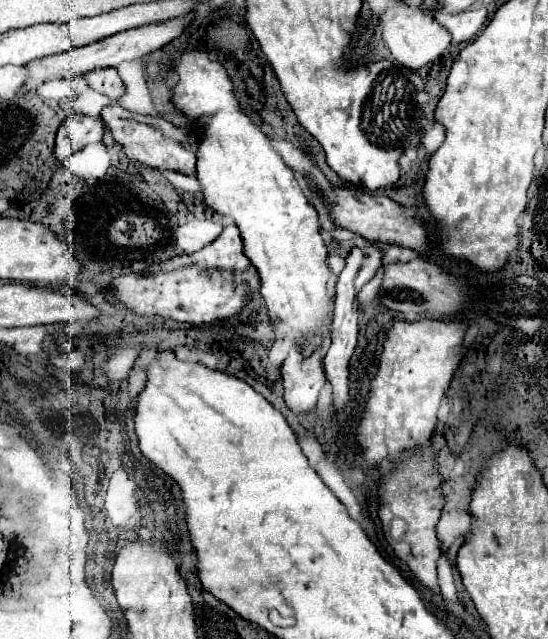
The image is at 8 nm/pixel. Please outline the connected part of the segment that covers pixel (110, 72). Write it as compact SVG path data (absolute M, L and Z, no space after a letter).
M107 67L107 69L95 69L95 71L89 71L83 75L83 79L87 81L87 85L103 95L107 95L111 101L117 101L123 93L125 93L125 87L123 87L123 81L119 79L117 75L117 69L115 67Z

